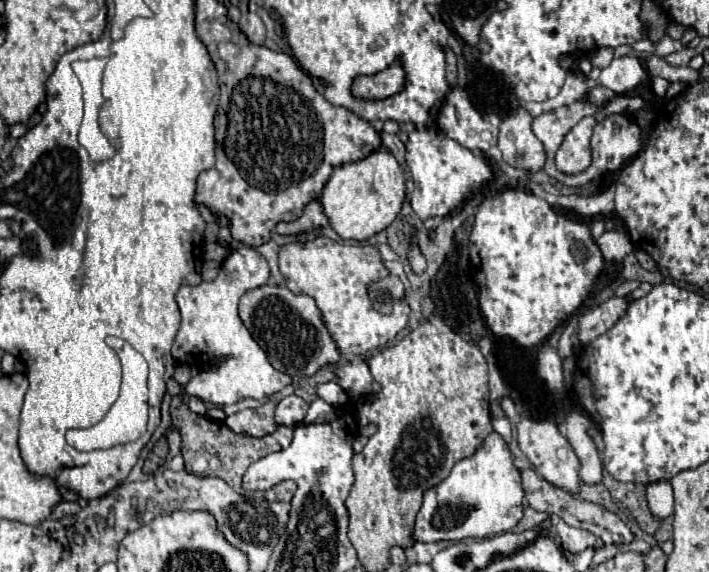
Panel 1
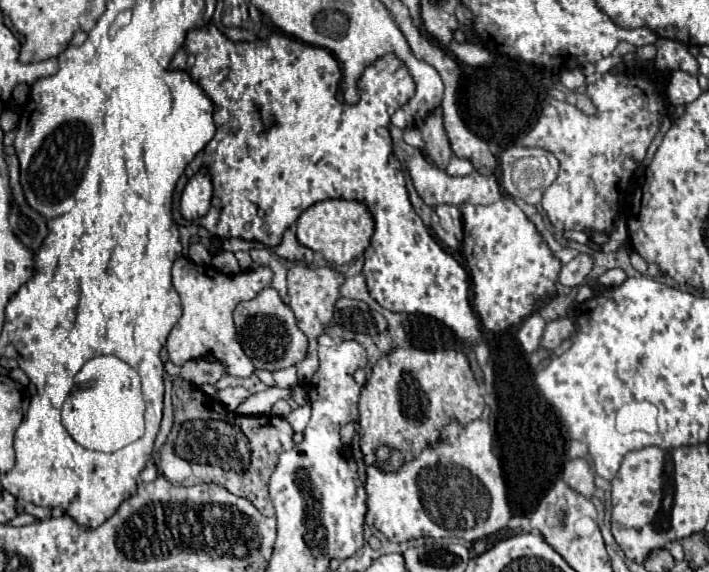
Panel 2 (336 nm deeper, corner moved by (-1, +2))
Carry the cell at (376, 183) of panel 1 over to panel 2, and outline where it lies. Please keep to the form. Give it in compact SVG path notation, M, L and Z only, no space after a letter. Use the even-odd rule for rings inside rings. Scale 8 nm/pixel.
M331 198L331 200L323 200L323 202L309 206L299 216L295 226L297 226L295 228L297 240L303 246L307 246L315 252L321 252L327 262L339 266L339 264L347 264L347 262L355 260L357 256L361 256L367 250L371 236L375 232L375 218L373 218L371 210L367 210L365 202Z

